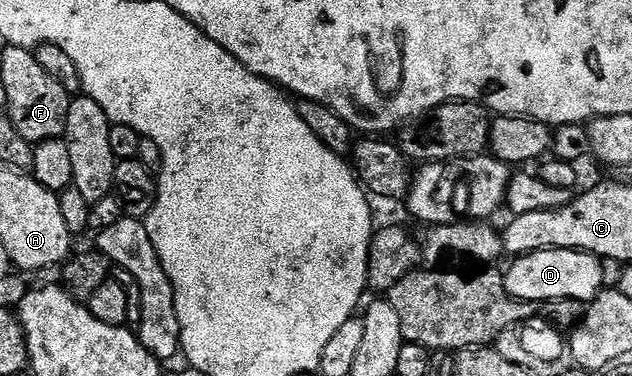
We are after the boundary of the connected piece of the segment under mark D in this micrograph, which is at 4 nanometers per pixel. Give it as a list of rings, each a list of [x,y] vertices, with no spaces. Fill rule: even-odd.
[[[546,249],[516,257],[512,265],[505,269],[503,282],[513,295],[522,301],[584,301],[590,303],[604,288],[603,269],[600,258],[580,249]]]

